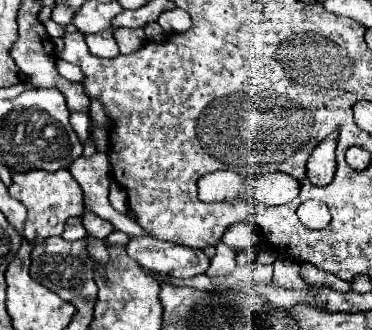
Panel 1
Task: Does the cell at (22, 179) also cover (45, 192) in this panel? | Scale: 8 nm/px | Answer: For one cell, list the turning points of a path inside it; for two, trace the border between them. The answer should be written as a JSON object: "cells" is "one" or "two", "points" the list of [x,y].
{"cells":"one","points":[[27,188]]}

